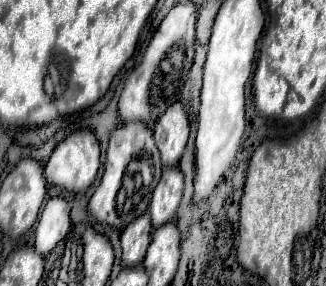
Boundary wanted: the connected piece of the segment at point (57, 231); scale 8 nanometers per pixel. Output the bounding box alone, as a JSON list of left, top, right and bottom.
[34,196,70,256]

